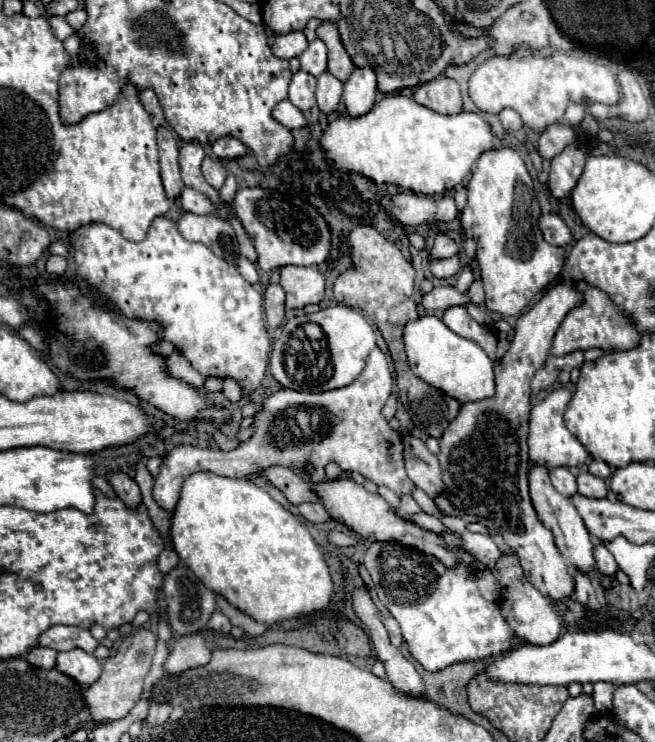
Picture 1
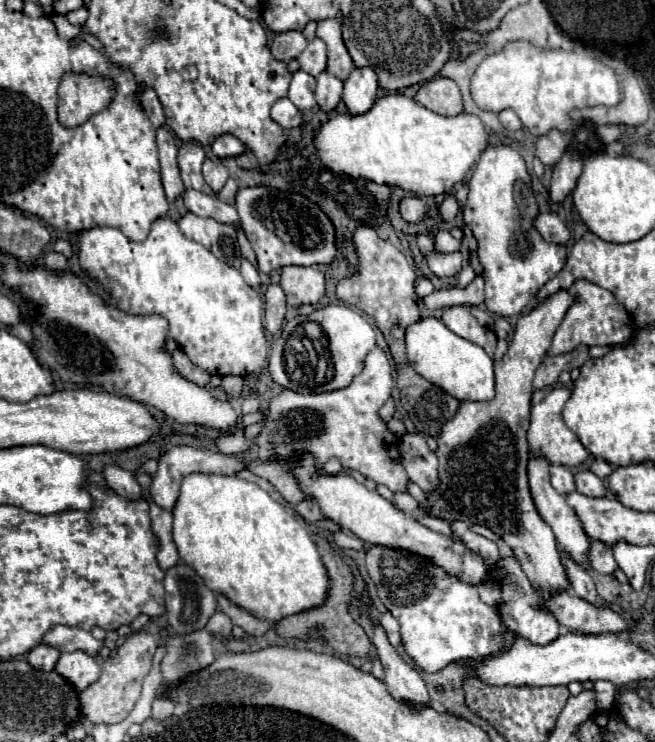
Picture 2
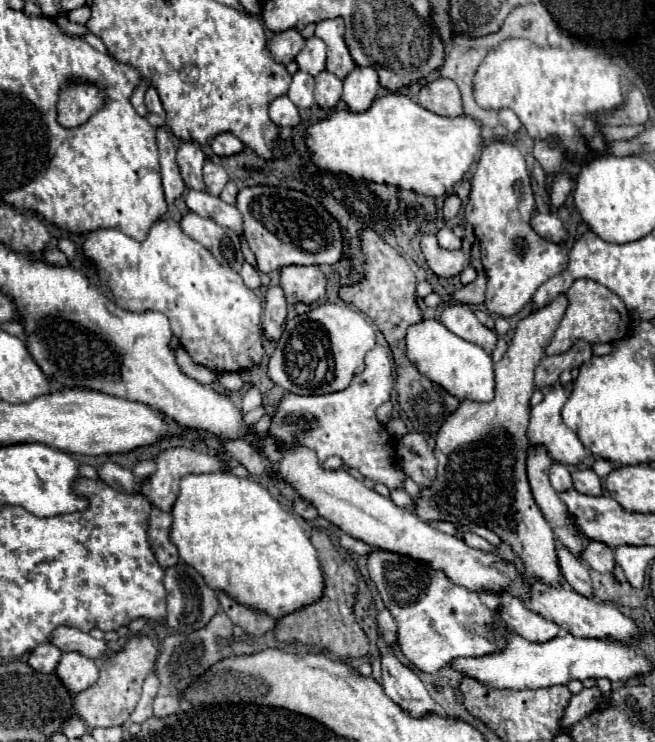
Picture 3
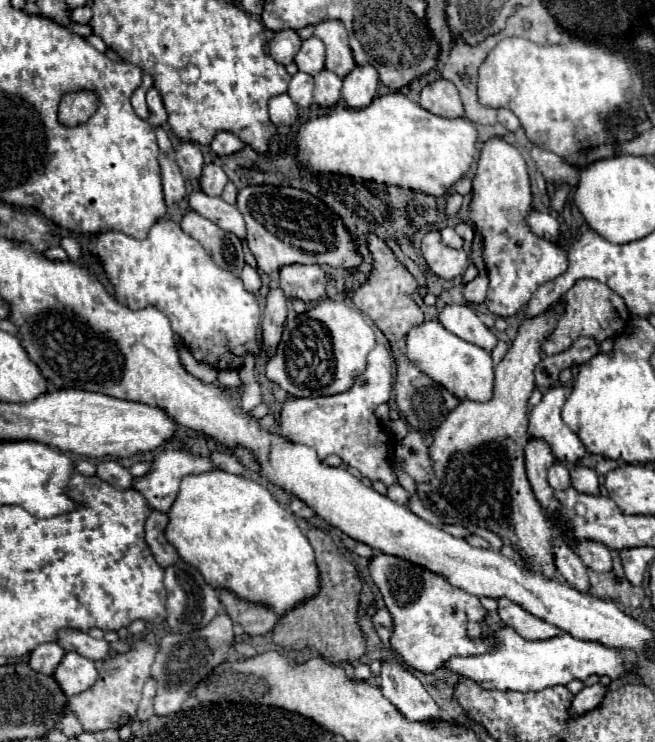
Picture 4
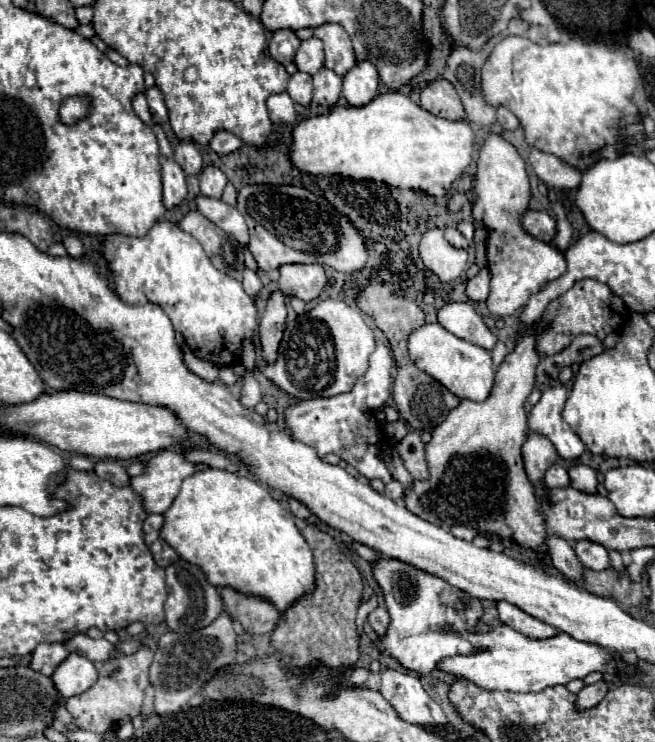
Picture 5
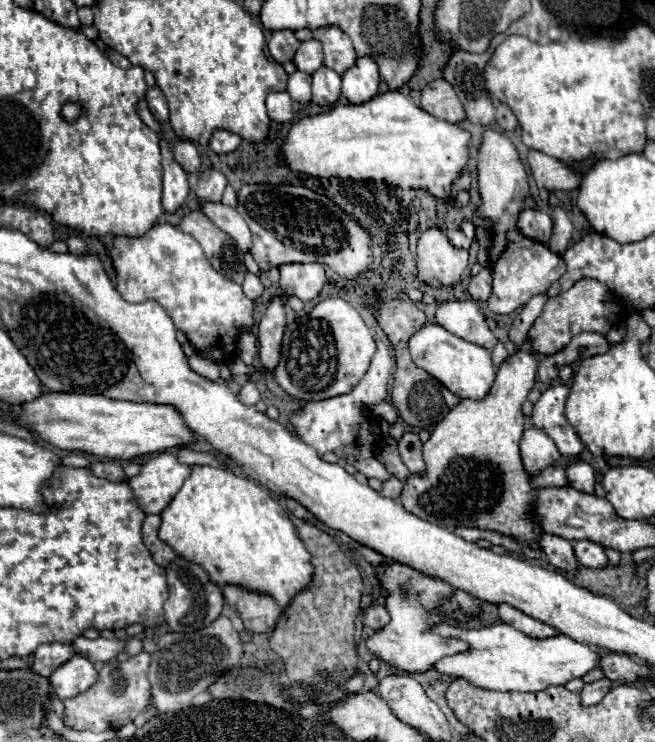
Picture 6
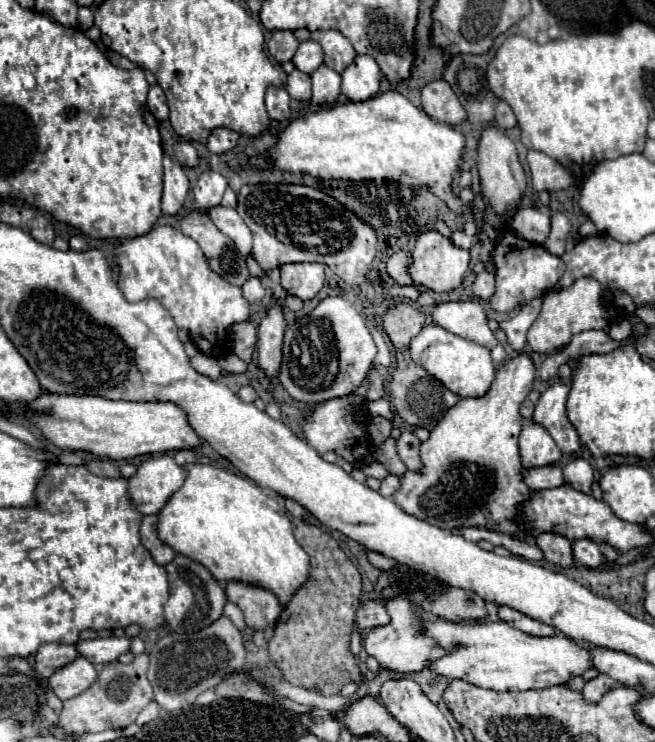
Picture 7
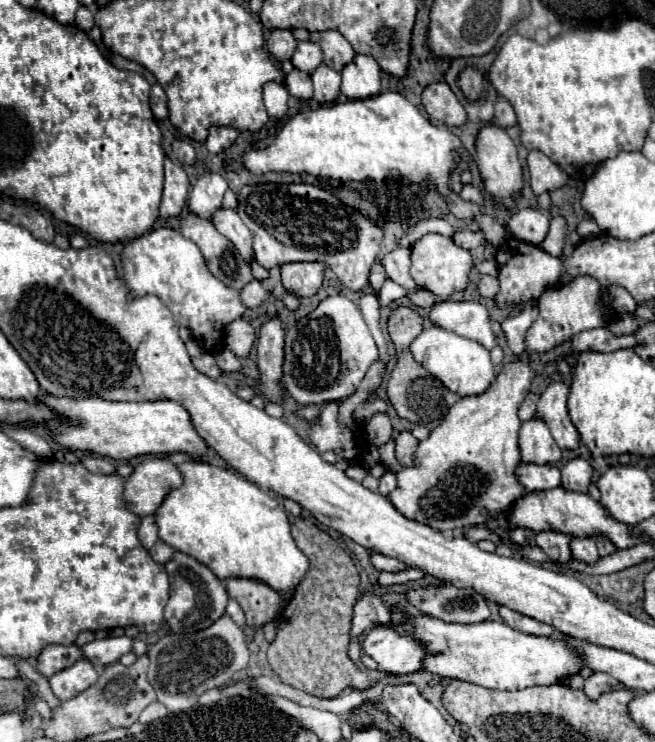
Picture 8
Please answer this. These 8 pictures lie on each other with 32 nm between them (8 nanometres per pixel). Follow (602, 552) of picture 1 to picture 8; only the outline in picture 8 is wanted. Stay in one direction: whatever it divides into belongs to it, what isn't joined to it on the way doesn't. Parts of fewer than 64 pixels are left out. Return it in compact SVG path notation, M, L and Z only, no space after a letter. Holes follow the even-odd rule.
M572 538L570 548L572 548L572 558L578 562L594 564L600 560L598 548L596 548L596 538Z

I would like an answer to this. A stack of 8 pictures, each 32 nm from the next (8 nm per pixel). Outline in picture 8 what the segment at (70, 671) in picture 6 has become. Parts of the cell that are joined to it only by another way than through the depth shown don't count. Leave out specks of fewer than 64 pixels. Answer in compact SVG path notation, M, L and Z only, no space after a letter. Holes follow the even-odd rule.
M84 658L84 660L74 662L70 668L56 672L48 682L50 682L52 692L60 700L70 700L72 696L78 696L80 692L90 688L96 680L98 680L98 674L94 666Z

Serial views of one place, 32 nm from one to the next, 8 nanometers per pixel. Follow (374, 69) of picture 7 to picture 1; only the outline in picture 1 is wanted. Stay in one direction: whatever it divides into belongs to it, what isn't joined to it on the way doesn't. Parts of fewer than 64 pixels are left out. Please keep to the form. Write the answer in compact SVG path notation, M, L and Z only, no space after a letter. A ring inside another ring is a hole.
M356 68L344 84L344 106L352 118L364 116L376 98L376 74L370 68Z

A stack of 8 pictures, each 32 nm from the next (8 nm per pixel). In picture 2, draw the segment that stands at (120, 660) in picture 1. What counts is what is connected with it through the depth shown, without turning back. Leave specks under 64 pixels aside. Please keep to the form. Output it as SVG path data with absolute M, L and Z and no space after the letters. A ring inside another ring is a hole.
M144 630L130 634L124 644L102 664L100 678L80 692L80 708L90 724L114 724L122 722L142 692L142 680L150 672L152 656L156 652L156 638Z

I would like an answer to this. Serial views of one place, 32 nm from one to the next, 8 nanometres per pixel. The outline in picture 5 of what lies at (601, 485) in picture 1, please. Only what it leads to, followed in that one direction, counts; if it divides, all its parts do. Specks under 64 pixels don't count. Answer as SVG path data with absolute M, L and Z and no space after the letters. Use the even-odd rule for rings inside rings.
M576 464L570 470L570 486L586 492L586 494L596 494L596 486L598 486L598 478L596 478L596 470L592 470L590 466L584 464Z

